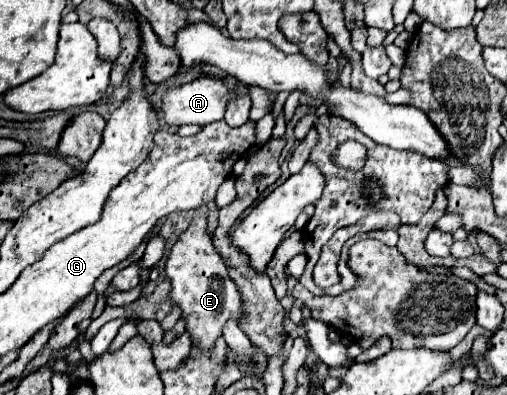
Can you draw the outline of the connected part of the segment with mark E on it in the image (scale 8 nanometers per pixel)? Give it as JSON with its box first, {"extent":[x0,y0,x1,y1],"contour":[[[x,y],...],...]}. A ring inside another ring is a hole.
{"extent":[164,212,244,350],"contour":[[[194,212],[190,228],[178,236],[164,266],[166,280],[170,284],[168,298],[182,310],[182,320],[186,322],[192,348],[200,350],[212,350],[216,340],[222,336],[224,324],[228,320],[240,324],[244,316],[242,296],[236,288],[236,282],[232,282],[232,278],[228,276],[228,266],[224,264],[224,258],[218,254],[212,238],[206,232],[206,222],[208,218],[204,212]]]}

